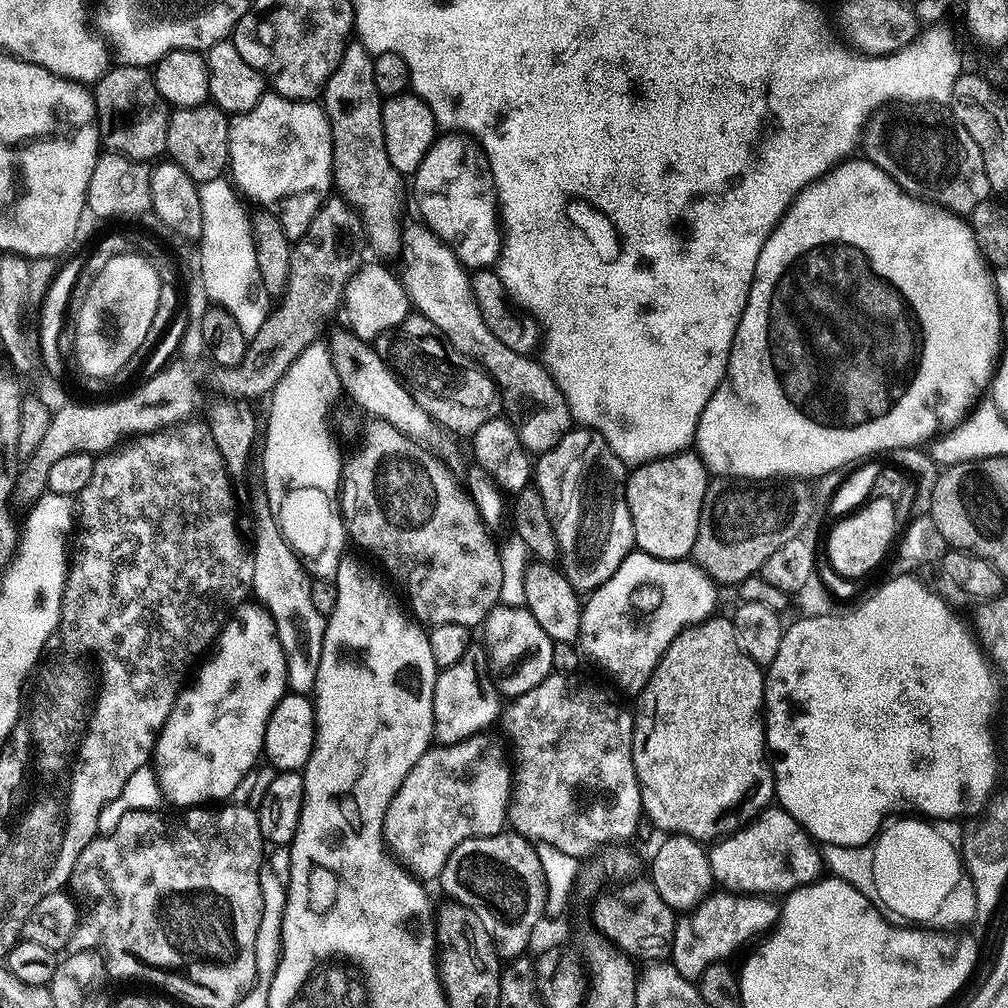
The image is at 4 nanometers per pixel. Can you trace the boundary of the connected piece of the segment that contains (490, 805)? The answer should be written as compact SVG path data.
M475 734L466 737L464 740L460 740L456 744L440 744L439 746L429 748L426 754L422 754L422 758L418 758L418 762L414 762L410 774L406 774L402 786L398 786L398 790L386 810L384 840L387 841L389 849L399 857L404 866L421 881L435 881L442 869L446 866L446 862L450 858L452 851L462 842L466 842L471 836L496 836L499 832L505 831L508 824L508 804L512 800L512 790L514 787L514 768L510 763L509 749L508 752L504 749L504 744L498 737L488 735L492 734Z

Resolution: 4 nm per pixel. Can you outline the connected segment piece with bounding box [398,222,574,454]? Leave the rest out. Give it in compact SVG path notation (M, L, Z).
M415 222L416 224L405 223L400 229L400 268L398 275L400 284L406 290L409 305L419 315L425 316L438 330L444 339L452 345L456 351L468 357L469 360L480 365L500 390L500 402L503 415L514 426L520 441L529 453L539 454L554 447L558 441L567 434L568 429L573 427L574 421L568 409L568 398L558 390L554 378L549 374L539 359L532 356L523 356L510 346L505 346L495 334L490 334L490 326L482 318L482 310L478 310L478 302L474 298L474 290L470 279L469 269L460 263L458 257L440 241L433 232L428 229L427 224Z

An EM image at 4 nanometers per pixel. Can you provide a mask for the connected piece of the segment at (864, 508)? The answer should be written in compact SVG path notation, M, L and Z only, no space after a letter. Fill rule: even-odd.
M886 498L869 499L855 512L837 519L833 524L836 525L828 532L828 551L826 551L828 564L838 574L851 578L859 578L858 576L874 571L883 562L888 547L893 547L898 536L894 506Z

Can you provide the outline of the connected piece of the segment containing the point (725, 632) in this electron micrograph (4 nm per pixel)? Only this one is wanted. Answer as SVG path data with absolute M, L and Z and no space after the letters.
M716 614L699 624L682 629L662 654L657 668L653 670L648 684L639 693L638 699L640 699L640 709L635 709L632 725L632 757L634 770L638 774L640 783L640 806L643 815L647 819L649 816L661 828L661 833L688 836L691 840L710 842L749 823L773 803L776 787L764 739L764 672L761 665L756 664L746 654L742 654L734 638L734 626L727 615Z

